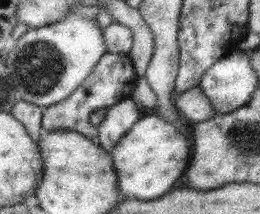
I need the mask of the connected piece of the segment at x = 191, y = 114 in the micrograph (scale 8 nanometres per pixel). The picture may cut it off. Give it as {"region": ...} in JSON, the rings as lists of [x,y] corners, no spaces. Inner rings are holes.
{"region":[[[200,86],[183,91],[176,98],[175,106],[182,117],[186,117],[190,123],[202,123],[216,114],[212,103],[210,103],[210,99],[206,97],[204,89]]]}

